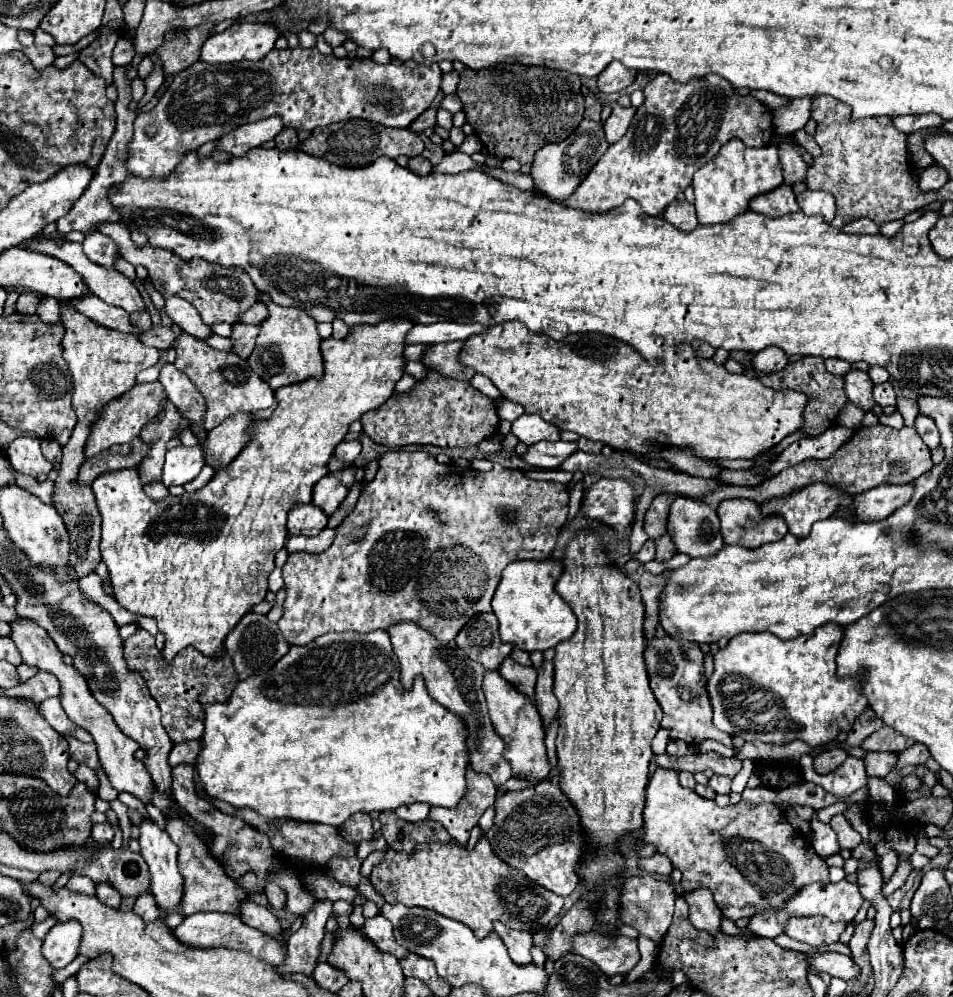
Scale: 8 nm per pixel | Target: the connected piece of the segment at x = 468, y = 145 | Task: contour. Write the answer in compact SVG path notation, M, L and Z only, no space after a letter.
M474 133L470 134L468 136L466 136L465 139L470 139L470 141L464 140L462 145L456 148L456 151L464 152L471 156L474 153L479 152L479 147L480 147L480 151L483 148L483 145L480 142L480 140L478 140L478 136L476 136L476 134L474 134Z

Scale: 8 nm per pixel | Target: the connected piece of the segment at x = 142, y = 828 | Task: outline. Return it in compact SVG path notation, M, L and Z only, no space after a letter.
M142 818L140 824L136 824L140 836L138 836L138 842L140 842L140 854L144 856L148 868L150 868L150 874L152 874L152 894L158 902L158 906L162 910L166 910L166 920L164 922L170 926L170 928L176 928L180 922L182 922L182 916L176 914L176 906L182 898L182 876L178 872L178 866L176 866L176 854L178 854L178 846L170 840L170 836L158 828L158 824L150 818Z

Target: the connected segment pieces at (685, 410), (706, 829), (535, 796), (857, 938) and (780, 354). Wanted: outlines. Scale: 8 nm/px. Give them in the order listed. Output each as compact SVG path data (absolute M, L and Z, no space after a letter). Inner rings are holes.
M504 322L504 324L490 326L482 334L470 336L464 342L458 360L460 360L462 366L470 366L478 374L490 378L494 382L494 386L500 390L500 394L506 400L510 400L510 402L522 404L526 414L540 414L546 422L558 426L558 430L572 430L578 436L584 436L584 438L590 438L590 440L600 440L600 442L612 446L614 450L630 450L634 454L640 454L640 452L644 454L644 452L650 450L650 446L690 446L690 448L694 448L694 452L698 452L700 458L708 458L708 460L720 460L720 458L732 458L732 460L744 458L744 460L752 460L762 450L766 450L770 446L776 446L782 438L786 438L788 434L796 432L802 426L802 410L806 406L806 396L804 394L794 392L794 390L774 390L774 388L768 388L768 386L760 384L756 378L750 378L746 374L732 374L724 366L716 364L714 360L700 358L696 354L696 350L692 348L692 344L686 344L686 342L670 348L664 354L662 360L644 360L634 348L630 348L624 342L618 342L618 340L614 340L610 336L602 336L602 334L578 334L576 336L576 350L574 350L572 346L568 346L564 342L556 342L552 338L528 332L526 326L520 324L520 322Z
M656 768L646 784L644 802L644 822L638 830L644 844L654 844L656 850L670 858L672 866L682 872L680 886L684 892L694 892L698 888L708 888L714 896L716 906L728 920L738 920L750 916L750 906L782 906L794 890L812 882L830 882L826 862L812 850L804 836L790 826L782 808L776 804L750 804L738 802L736 806L720 808L714 800L698 796L694 790L680 786L678 772Z
M542 780L526 790L506 792L496 800L494 826L486 832L486 838L506 864L522 870L536 884L568 896L580 882L578 866L586 860L588 850L592 850L588 834L582 830L578 810L564 796L558 784Z
M862 920L862 922L856 926L854 936L852 936L850 944L848 944L850 950L852 950L852 954L850 954L852 960L858 960L858 958L864 954L866 944L868 944L868 940L870 940L872 928L874 928L874 922L872 922L872 920Z
M768 346L764 350L760 350L758 354L754 354L752 364L756 370L768 374L768 372L778 372L788 364L788 356L782 348L778 346Z

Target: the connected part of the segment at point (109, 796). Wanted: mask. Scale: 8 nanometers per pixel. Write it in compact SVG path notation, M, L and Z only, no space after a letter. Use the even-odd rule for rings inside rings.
M100 768L98 772L96 772L98 776L98 780L100 780L100 788L98 788L98 796L102 798L102 800L114 800L116 796L118 796L118 790L116 788L112 788L112 784L108 782L108 776L106 776L104 770Z

